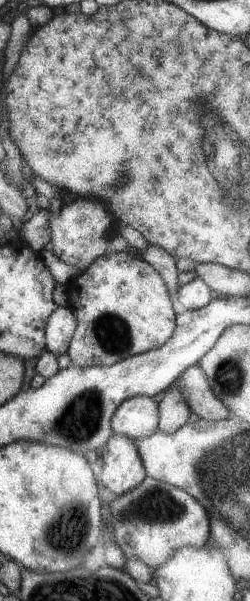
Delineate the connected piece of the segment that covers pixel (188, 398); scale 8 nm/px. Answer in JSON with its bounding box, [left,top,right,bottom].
[151,363,232,422]

